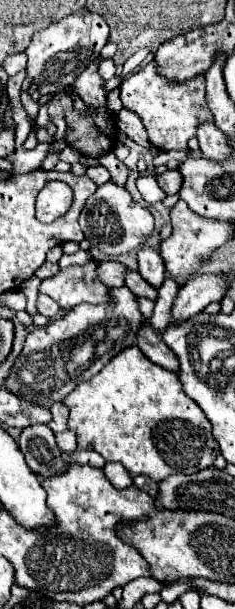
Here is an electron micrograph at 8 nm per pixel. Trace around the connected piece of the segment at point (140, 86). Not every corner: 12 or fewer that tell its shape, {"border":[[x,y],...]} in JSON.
{"border":[[154,61],[122,81],[150,143],[188,151],[212,121],[204,77],[170,83]]}

